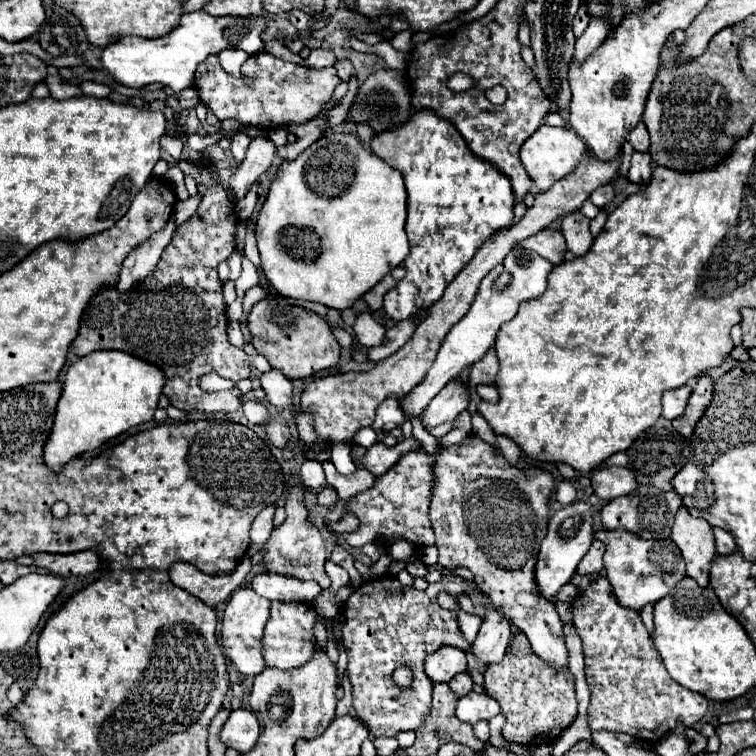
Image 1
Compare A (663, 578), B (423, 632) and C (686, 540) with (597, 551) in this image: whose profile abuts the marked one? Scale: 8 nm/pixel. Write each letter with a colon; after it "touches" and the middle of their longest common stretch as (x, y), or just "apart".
A: touches (605, 549)
B: apart
C: apart

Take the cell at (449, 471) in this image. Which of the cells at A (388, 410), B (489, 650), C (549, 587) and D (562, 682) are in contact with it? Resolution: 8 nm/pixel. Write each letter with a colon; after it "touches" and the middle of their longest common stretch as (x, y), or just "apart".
A: apart
B: touches (501, 613)
C: touches (536, 559)
D: touches (539, 656)

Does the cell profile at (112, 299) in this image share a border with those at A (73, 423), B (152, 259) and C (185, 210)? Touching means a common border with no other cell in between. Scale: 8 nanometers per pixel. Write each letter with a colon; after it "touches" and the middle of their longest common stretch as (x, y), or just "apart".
A: touches (146, 360)
B: touches (151, 272)
C: touches (192, 215)

